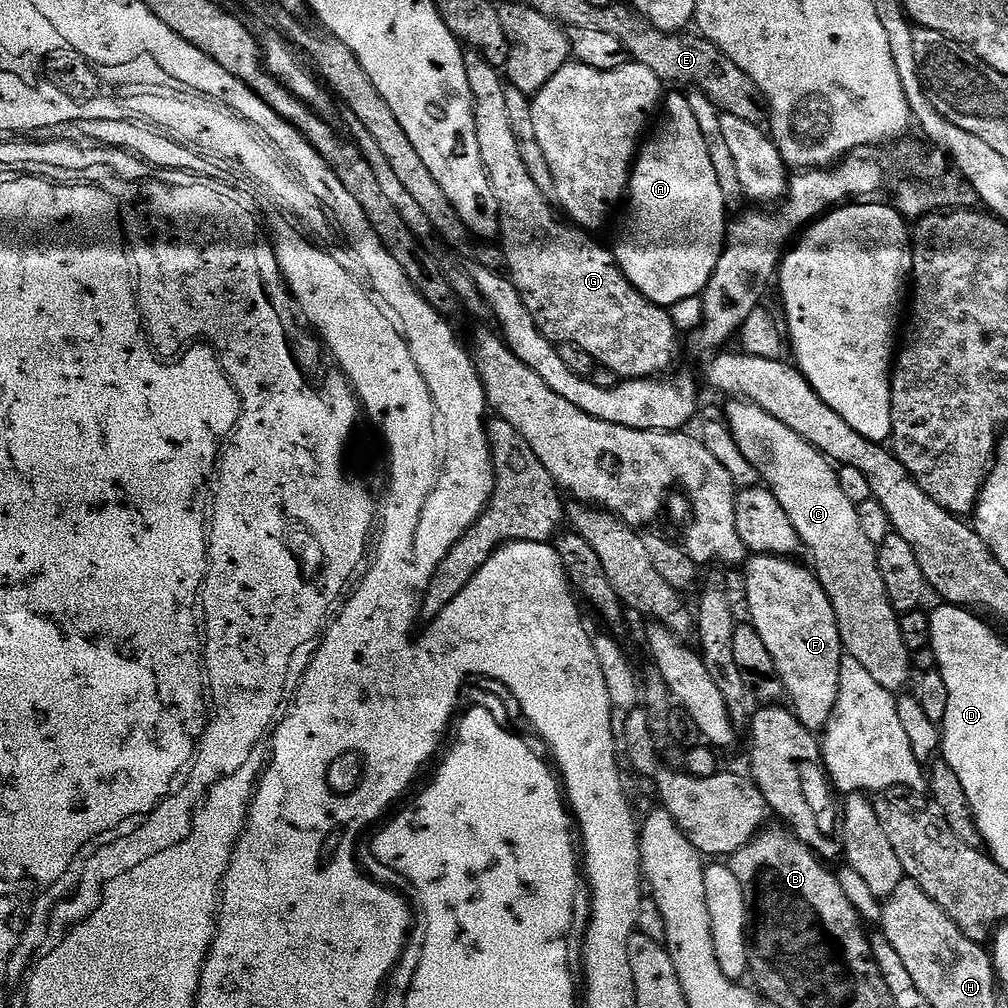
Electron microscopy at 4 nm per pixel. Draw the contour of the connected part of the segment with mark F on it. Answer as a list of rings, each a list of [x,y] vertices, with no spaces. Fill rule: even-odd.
[[[753,555],[747,561],[748,585],[744,592],[748,595],[748,612],[750,623],[758,630],[766,650],[770,650],[770,658],[774,658],[774,666],[778,666],[778,674],[784,683],[784,690],[790,703],[791,711],[814,734],[823,733],[830,722],[830,714],[836,705],[840,693],[840,660],[846,654],[840,642],[840,631],[834,614],[834,606],[826,594],[826,590],[815,578],[796,580],[796,562],[783,556]]]

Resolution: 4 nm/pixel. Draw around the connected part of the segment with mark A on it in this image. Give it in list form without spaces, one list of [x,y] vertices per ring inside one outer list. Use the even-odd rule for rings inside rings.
[[[672,94],[663,101],[662,116],[664,112],[664,121],[660,124],[660,129],[653,134],[652,140],[645,139],[642,147],[639,149],[638,155],[632,166],[632,174],[628,181],[627,200],[628,216],[621,230],[616,244],[613,245],[613,256],[616,259],[616,264],[623,270],[624,276],[632,285],[635,286],[640,293],[643,294],[647,300],[654,302],[660,307],[671,308],[676,303],[684,300],[695,298],[703,293],[704,288],[707,286],[710,278],[713,276],[714,270],[717,268],[718,258],[721,256],[726,246],[726,235],[728,214],[727,204],[722,195],[722,188],[718,183],[718,178],[715,173],[714,166],[711,165],[710,152],[707,149],[706,140],[702,137],[702,129],[698,126],[698,122],[694,118],[694,113],[690,110],[690,102],[687,95]]]

